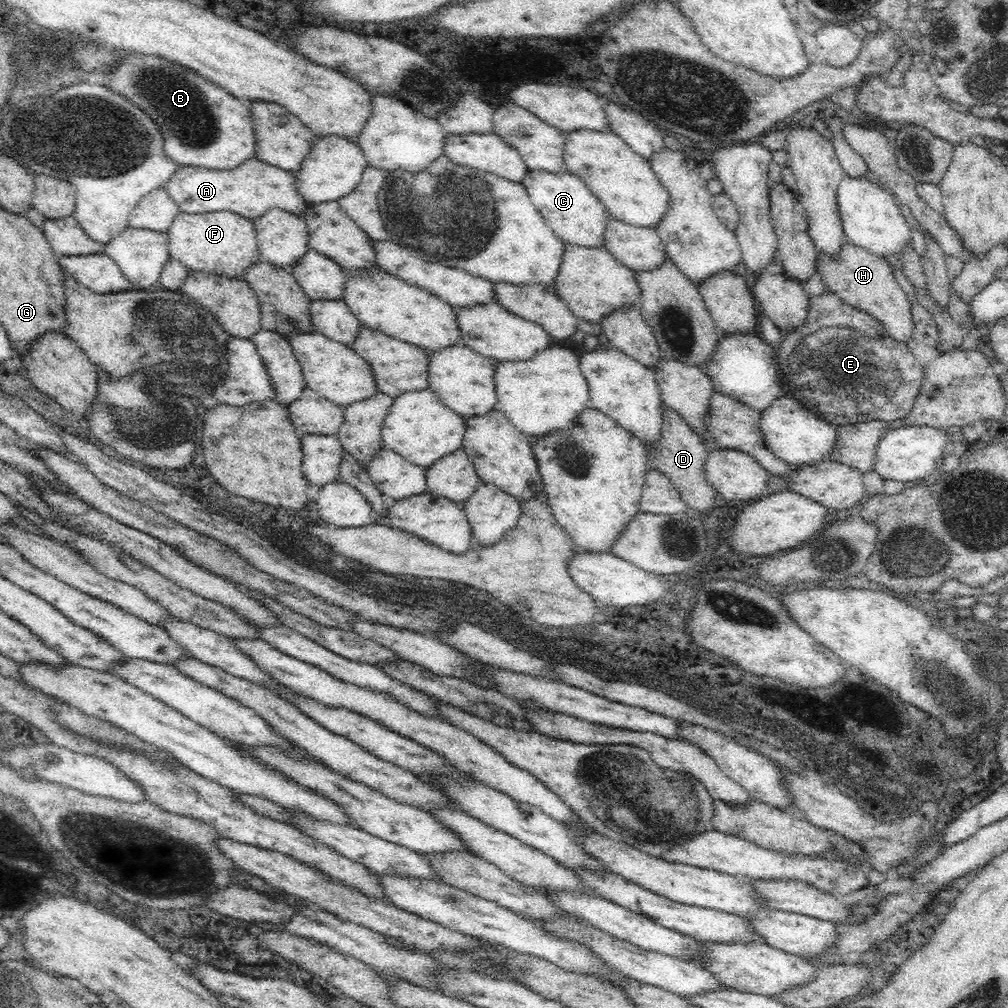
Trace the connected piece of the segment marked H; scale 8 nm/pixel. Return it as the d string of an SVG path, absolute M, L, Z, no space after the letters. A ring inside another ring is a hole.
M848 242L844 243L842 252L836 260L832 260L825 254L819 254L819 252L817 257L818 274L830 292L836 293L844 302L862 312L867 312L869 316L878 320L894 341L904 344L913 338L915 332L912 315L914 301L898 285L894 269L885 257L879 257L865 248L854 246Z

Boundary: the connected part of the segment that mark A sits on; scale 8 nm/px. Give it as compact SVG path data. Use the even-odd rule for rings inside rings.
M256 157L232 170L181 166L172 174L168 184L164 185L168 196L177 204L179 212L186 214L228 211L254 221L272 208L279 208L298 218L304 218L307 208L311 205L300 196L296 187L296 174L266 164Z

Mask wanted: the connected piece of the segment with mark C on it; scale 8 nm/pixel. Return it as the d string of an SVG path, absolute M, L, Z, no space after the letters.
M529 170L522 184L541 217L560 240L584 248L604 247L609 216L602 201L583 180L567 170L556 173Z

